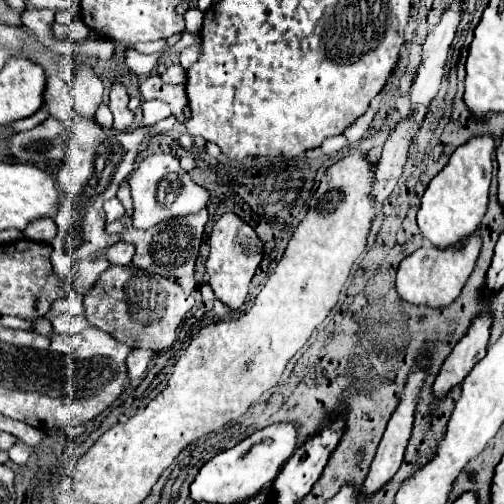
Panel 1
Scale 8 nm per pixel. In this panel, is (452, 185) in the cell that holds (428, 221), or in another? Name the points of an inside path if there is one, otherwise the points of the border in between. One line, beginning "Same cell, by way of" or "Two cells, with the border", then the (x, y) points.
Same cell, by way of (443, 204)

